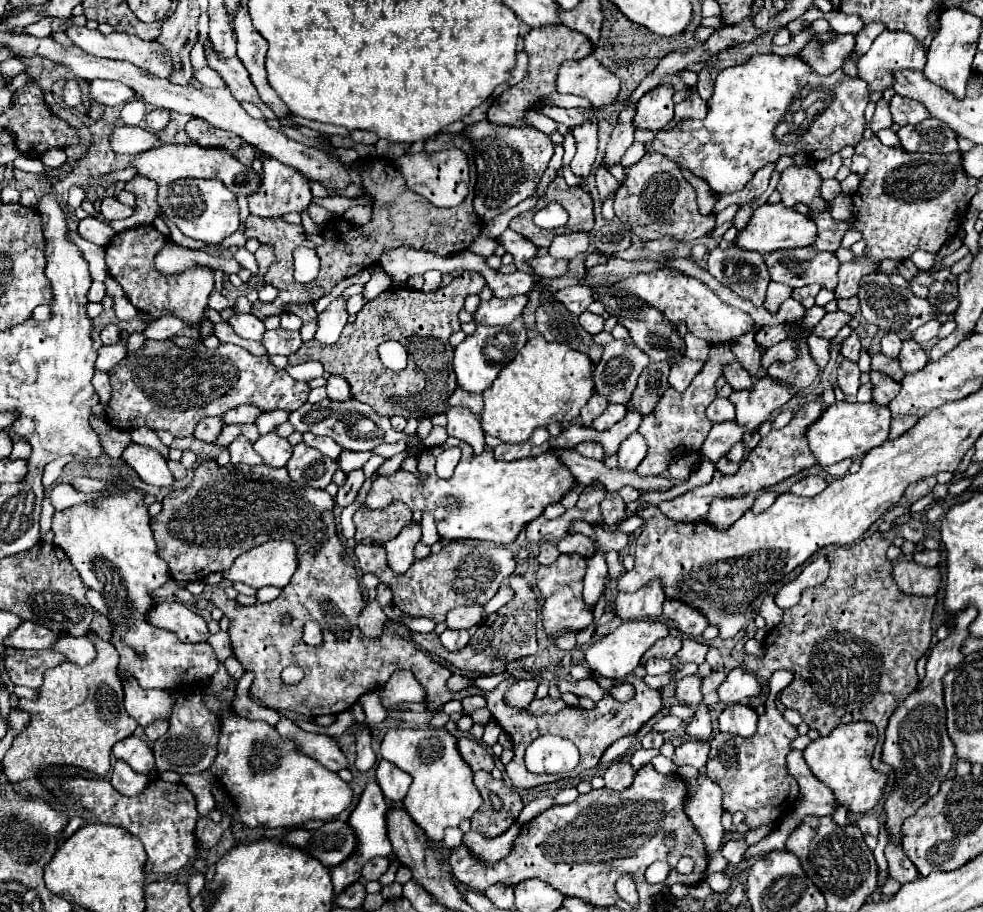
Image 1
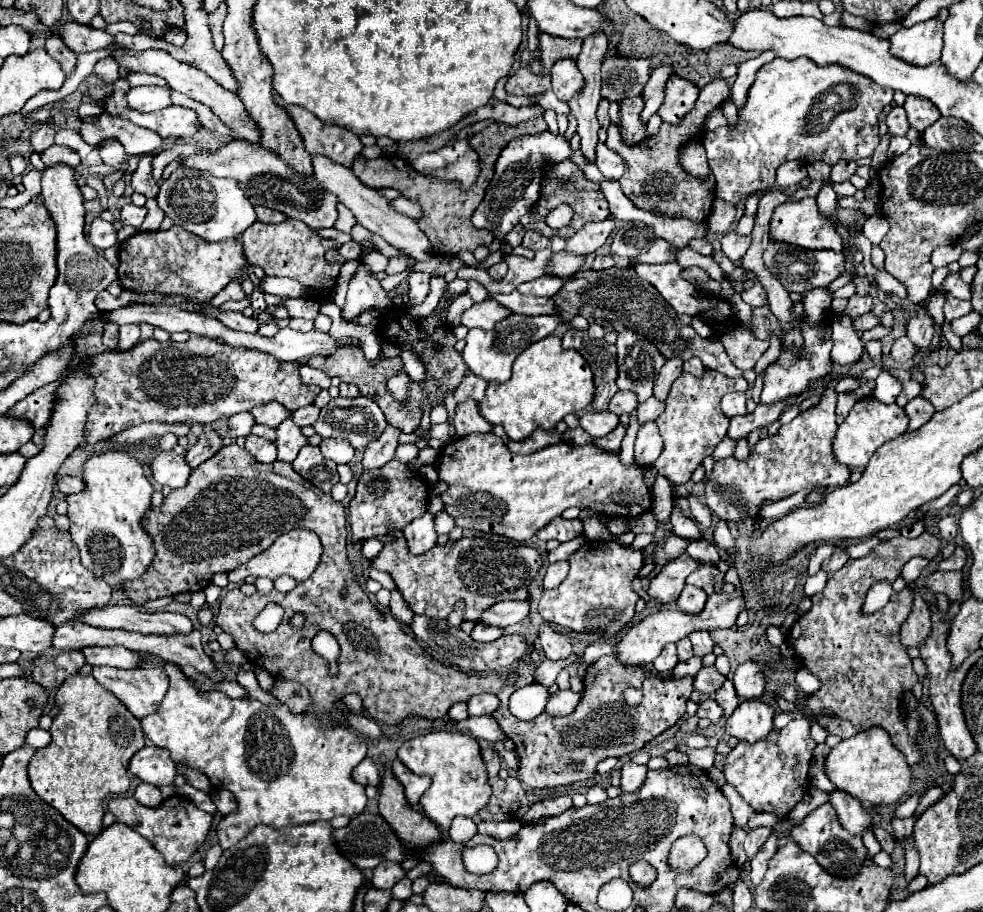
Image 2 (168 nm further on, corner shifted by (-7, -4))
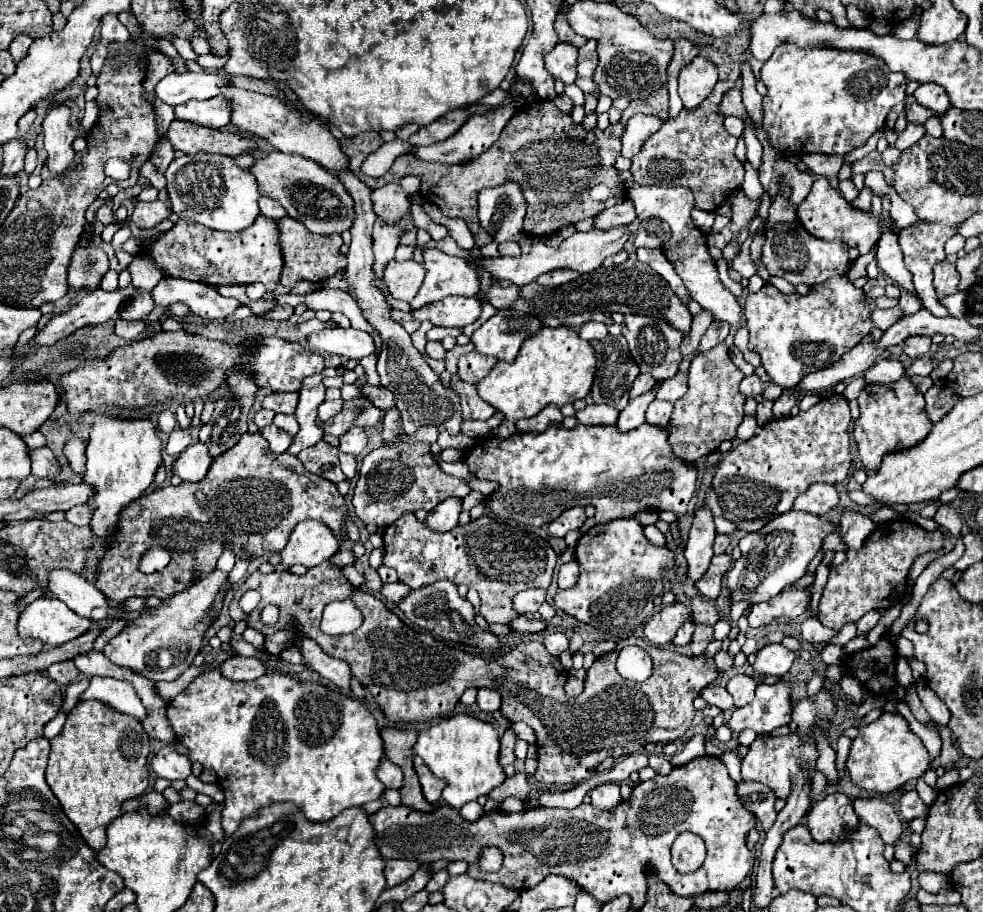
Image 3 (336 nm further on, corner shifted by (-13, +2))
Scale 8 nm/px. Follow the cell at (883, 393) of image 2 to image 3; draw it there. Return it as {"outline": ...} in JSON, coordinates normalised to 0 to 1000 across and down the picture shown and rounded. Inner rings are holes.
{"outline":[[[938,391],[938,394],[932,394],[928,396],[928,400],[922,405],[920,413],[930,413],[930,411],[946,411],[948,407],[948,394],[946,391]]]}

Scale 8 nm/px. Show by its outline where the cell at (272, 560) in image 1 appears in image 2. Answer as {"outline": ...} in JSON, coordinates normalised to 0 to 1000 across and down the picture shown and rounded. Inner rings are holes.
{"outline":[[[297,580],[289,587],[285,587],[271,604],[267,604],[264,609],[256,611],[252,617],[240,622],[236,628],[232,628],[234,639],[248,639],[250,633],[273,633],[273,635],[281,635],[283,630],[297,630],[301,637],[309,637],[315,633],[315,628],[323,622],[326,617],[326,609],[328,609],[328,595],[323,591],[321,584],[315,584],[313,580]]]}

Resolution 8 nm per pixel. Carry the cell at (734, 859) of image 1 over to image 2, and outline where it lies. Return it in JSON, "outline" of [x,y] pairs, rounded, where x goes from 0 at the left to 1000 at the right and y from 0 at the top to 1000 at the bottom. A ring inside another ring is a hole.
{"outline":[[[767,907],[761,911],[761,918],[757,922],[757,931],[759,931],[759,938],[763,942],[769,938],[769,933],[775,929],[775,924],[781,920],[783,913],[785,913],[783,907]]]}

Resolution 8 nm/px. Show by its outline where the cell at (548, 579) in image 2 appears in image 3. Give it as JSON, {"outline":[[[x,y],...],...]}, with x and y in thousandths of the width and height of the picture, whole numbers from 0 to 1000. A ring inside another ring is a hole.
{"outline":[[[580,615],[580,617],[572,617],[570,620],[570,626],[568,626],[568,644],[570,646],[576,646],[576,644],[582,644],[588,635],[588,620],[586,615]]]}

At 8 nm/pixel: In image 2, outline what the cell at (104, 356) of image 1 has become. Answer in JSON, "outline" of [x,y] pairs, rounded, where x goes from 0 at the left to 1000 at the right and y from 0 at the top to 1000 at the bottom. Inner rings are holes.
{"outline":[[[124,356],[122,359],[122,376],[120,376],[120,383],[126,385],[126,383],[134,383],[138,376],[142,374],[142,356]]]}

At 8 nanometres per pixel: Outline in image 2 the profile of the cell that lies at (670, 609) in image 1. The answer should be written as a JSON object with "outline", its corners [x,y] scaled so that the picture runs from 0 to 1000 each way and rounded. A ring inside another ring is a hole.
{"outline":[[[698,641],[696,648],[692,650],[690,659],[688,659],[688,666],[696,672],[712,672],[716,668],[716,661],[718,661],[718,650],[706,641]]]}

